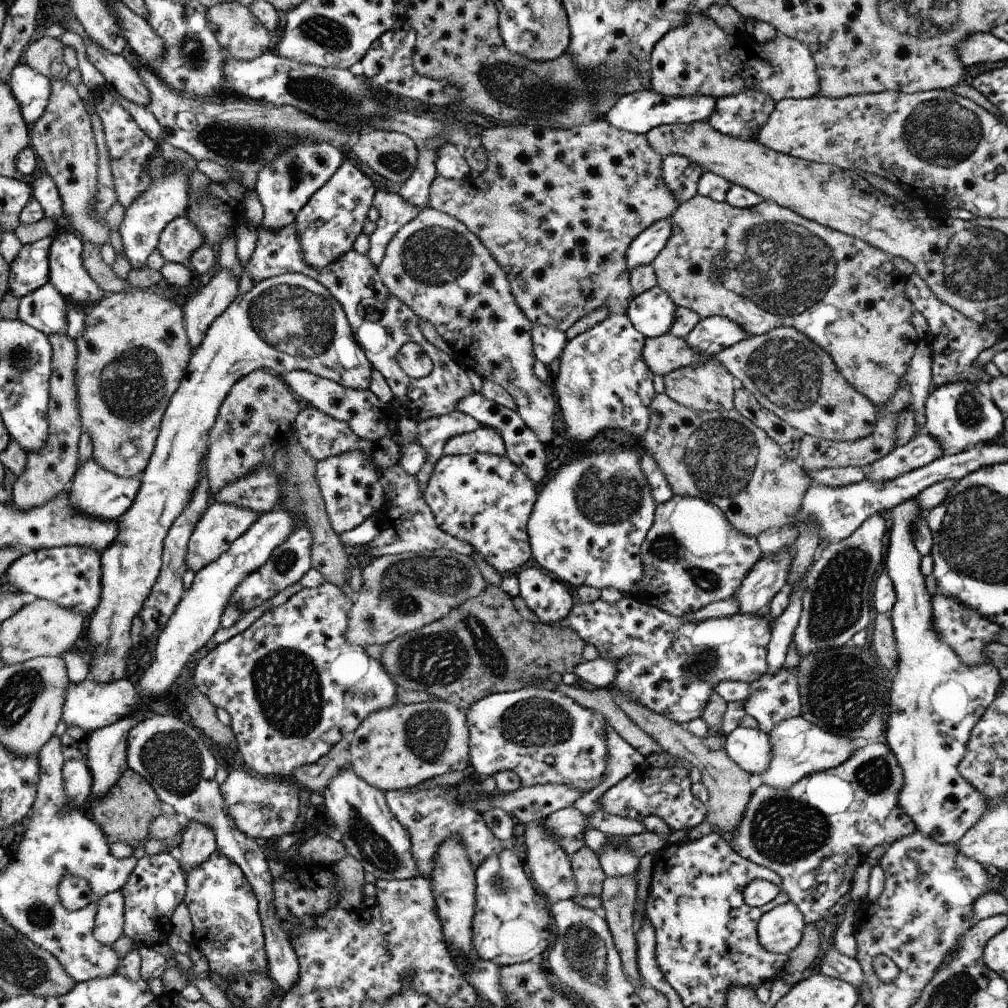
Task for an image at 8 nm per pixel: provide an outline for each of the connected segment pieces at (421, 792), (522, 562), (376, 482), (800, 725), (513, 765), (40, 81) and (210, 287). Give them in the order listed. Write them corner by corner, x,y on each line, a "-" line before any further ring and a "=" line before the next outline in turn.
448,785
388,791
385,799
398,822
408,830
410,840
412,840
412,856
416,858
419,876
426,879
430,879
430,874
434,872
434,856
438,852
438,846
452,836
460,836
460,842
462,842
464,850
468,852
468,858
475,868
484,862
484,858
488,858
492,854
500,854
505,848
504,845
502,846
503,842
494,838
492,832
488,830
482,814
478,814
472,808
460,806
450,796
=
474,453
471,455
452,455
452,456
444,456
440,457
440,460
434,464
435,467
432,472
432,476
430,476
430,480
428,481
427,487
421,492
422,498
426,502
426,505
430,507
430,510
433,512
435,516
436,524
439,524
439,527
447,532
449,535
454,536
458,540
464,540
464,542
468,542
470,546
472,546
474,552
478,554
482,559
484,559
490,566
492,566
497,572
500,574
504,572
514,572
516,568
523,568
527,564
532,562
532,553
530,548
529,536
527,533
527,522
530,518
530,515
533,511
534,503
536,502
538,496
539,486
534,484
534,481
531,478
528,478
526,474
524,474
523,469
518,468
517,464
514,464
510,458
506,455
498,456
488,453
=
355,450
332,456
316,464
316,480
321,490
325,509
334,532
341,535
360,526
365,520
374,517
385,502
384,490
379,474
372,466
366,452
=
801,716
782,720
776,728
772,729
772,732
768,733
768,736
772,744
772,760
769,760
770,766
764,774
760,774
760,778
762,778
762,784
768,784
780,791
794,786
805,776
844,764
852,756
852,752
856,752
859,748
854,744
854,740
826,732
=
530,684
514,691
496,692
476,700
464,709
468,722
468,744
470,744
470,765
480,776
493,776
498,772
516,772
521,786
538,784
568,784
578,792
595,790
604,780
606,772
606,718
589,708
578,704
556,688
547,689
=
22,60
11,70
7,83
11,85
16,100
22,105
24,120
28,124
38,122
47,111
52,80
43,73
36,72
=
217,266
208,284
183,306
193,354
206,336
210,324
240,294
238,290
238,278
228,268

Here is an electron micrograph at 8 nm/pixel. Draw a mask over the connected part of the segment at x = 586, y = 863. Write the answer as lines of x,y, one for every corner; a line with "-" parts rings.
584,845
582,850
578,850
570,856
576,879
577,895
601,898
603,882
607,876
600,866
597,854
594,854
591,848

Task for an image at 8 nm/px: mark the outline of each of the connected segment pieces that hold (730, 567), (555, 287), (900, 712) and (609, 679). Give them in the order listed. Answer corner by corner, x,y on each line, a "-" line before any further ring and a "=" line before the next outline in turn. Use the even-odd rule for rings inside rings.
678,495
656,505
652,526
641,547
644,578
636,584
639,592
633,597
676,617
733,597
762,556
756,538
738,532
715,504
=
598,118
588,124
576,125
568,129
510,123
506,126
482,129
480,135
481,145
484,146
488,158
487,168
479,174
480,190
478,190
478,178
474,178
474,186
464,186
462,180
452,180
437,175
430,184
430,196
428,196
427,206
452,215
456,220
463,222
470,232
478,236
482,244
492,254
492,258
504,269
518,306
532,324
540,324
540,326
566,331
580,318
588,316
598,308
608,308
610,314
626,313
630,301
635,297
629,282
628,262
626,262
628,247
637,234
640,234
654,222
672,216
672,213
680,204
676,200
676,196
668,190
668,186
662,178
662,156
657,154
656,150
650,146
646,136
620,130
620,128
612,126
605,118
602,120
-
496,150
498,150
498,184
496,184
=
910,498
894,506
891,513
893,526
889,530
883,565
896,591
897,601
889,614
896,638
899,663
896,667
898,674
892,684
890,710
883,739
902,768
903,784
898,792
898,806
912,819
916,831
920,834
936,840
938,844
955,845
988,810
988,797
978,792
968,780
964,780
964,776
960,776
958,764
968,752
972,728
978,724
986,708
994,702
1002,680
998,675
998,669
992,663
966,666
956,656
956,652
944,640
940,640
940,634
932,624
931,595
926,589
925,576
920,570
923,556
912,542
912,524
918,518
922,518
924,512
918,504
918,498
-
945,801
952,803
952,810
944,808
=
598,657
596,660
583,661
572,673
578,678
580,685
591,688
610,688
618,676
622,661
606,660

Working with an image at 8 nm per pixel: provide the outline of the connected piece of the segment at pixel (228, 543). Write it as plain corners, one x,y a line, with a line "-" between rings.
211,501
207,510
196,523
192,536
188,542
186,554
187,569
197,573
207,567
208,564
215,563
232,546
236,539
239,539
246,531
260,518
258,512
252,512
250,508
244,508
236,504
226,504
226,502

